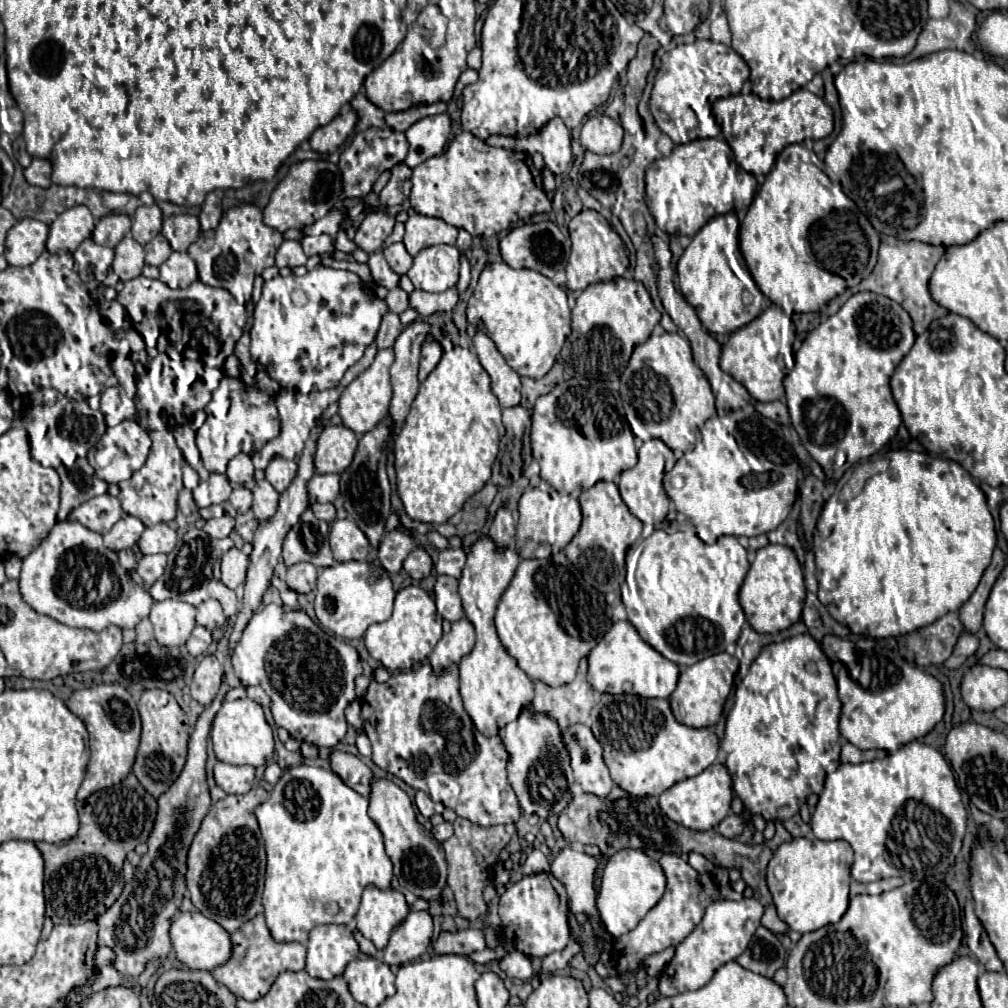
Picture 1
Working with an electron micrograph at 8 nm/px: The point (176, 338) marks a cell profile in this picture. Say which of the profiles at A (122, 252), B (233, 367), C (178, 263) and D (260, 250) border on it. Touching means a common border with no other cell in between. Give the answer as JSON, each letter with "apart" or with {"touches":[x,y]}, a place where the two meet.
{"A":{"touches":[132,278]},"B":{"touches":[225,360]},"C":{"touches":[176,288]},"D":{"touches":[222,288]}}

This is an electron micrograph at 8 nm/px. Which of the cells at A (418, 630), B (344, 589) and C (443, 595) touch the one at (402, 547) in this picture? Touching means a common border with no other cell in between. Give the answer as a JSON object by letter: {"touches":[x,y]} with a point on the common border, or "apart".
{"A":"apart","B":{"touches":[383,567]},"C":"apart"}

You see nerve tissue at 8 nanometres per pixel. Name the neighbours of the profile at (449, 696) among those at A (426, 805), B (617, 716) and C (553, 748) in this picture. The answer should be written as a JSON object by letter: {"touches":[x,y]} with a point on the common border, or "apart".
{"A":{"touches":[422,791]},"B":"apart","C":{"touches":[507,774]}}

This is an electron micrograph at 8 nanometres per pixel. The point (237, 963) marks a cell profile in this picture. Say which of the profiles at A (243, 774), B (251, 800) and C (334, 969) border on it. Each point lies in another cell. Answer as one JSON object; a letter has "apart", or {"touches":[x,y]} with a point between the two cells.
{"A":"apart","B":{"touches":[245,922]},"C":{"touches":[305,957]}}

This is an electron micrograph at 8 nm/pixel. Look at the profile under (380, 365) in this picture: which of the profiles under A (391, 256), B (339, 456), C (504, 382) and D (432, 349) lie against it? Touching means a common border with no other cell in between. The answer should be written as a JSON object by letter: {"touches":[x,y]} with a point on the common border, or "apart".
{"A":"apart","B":{"touches":[351,430]},"C":"apart","D":"apart"}

